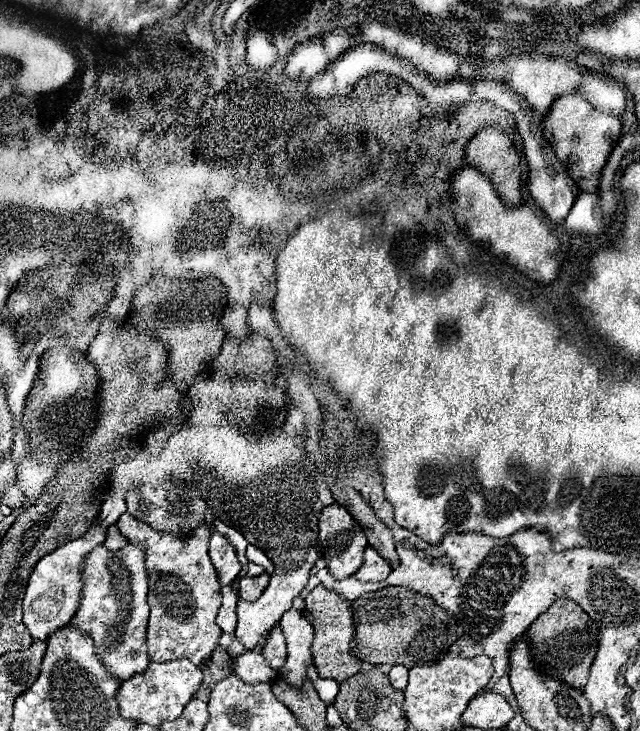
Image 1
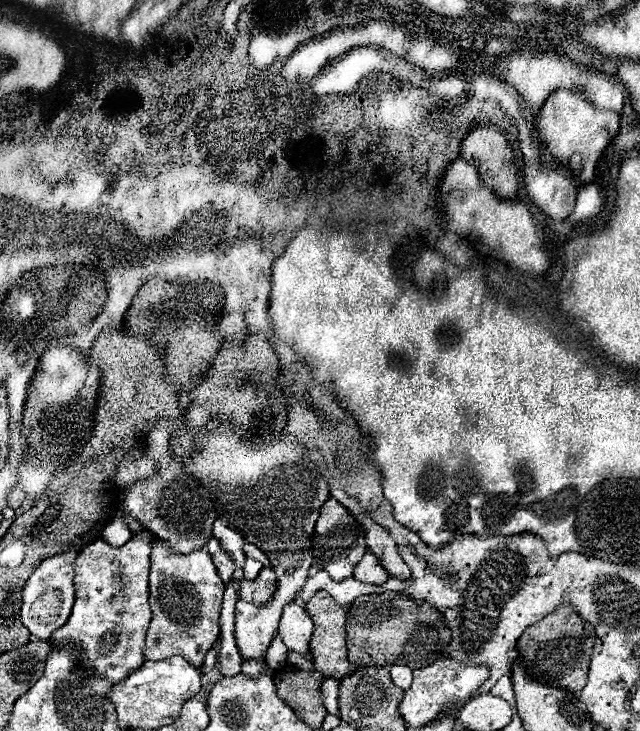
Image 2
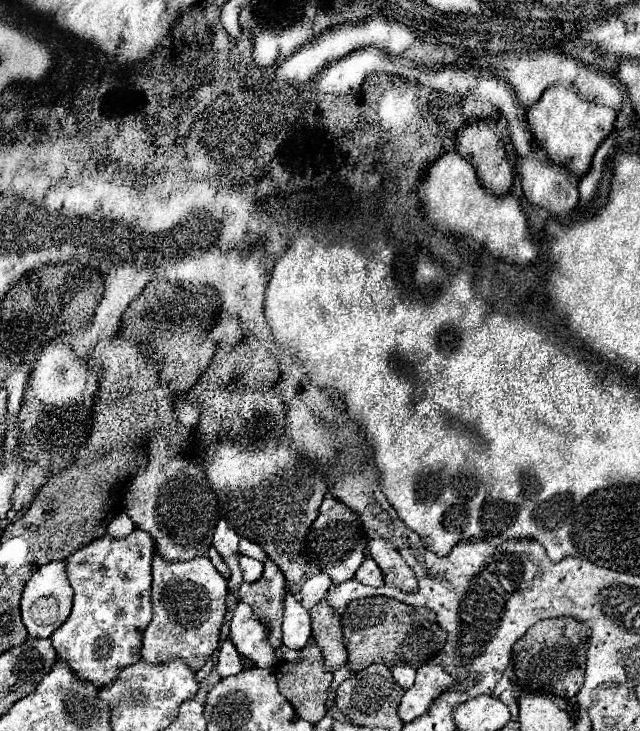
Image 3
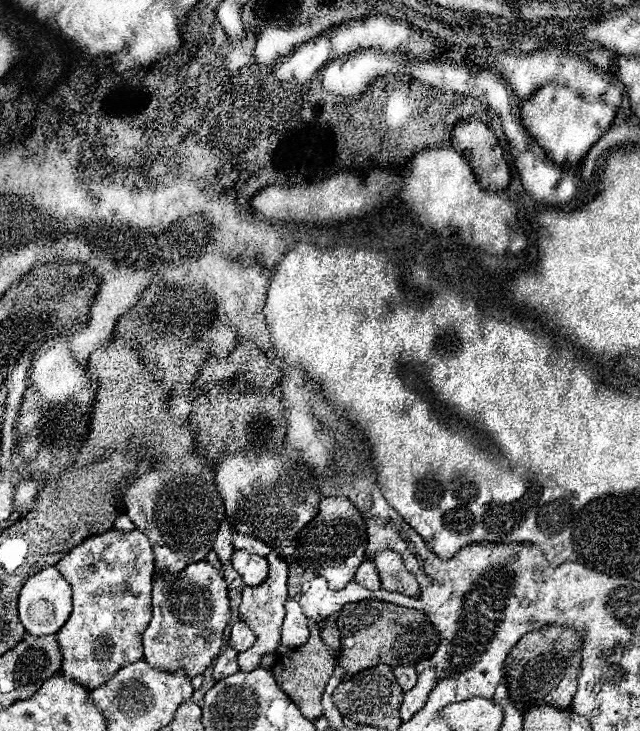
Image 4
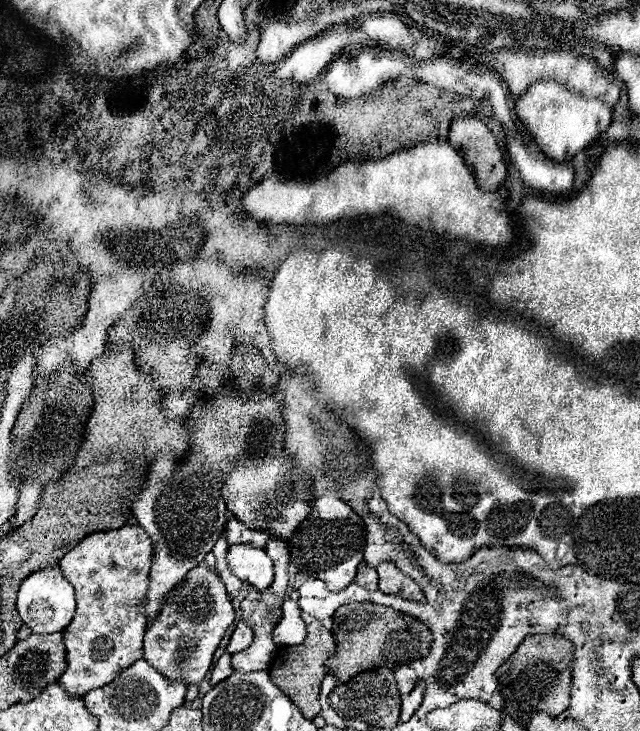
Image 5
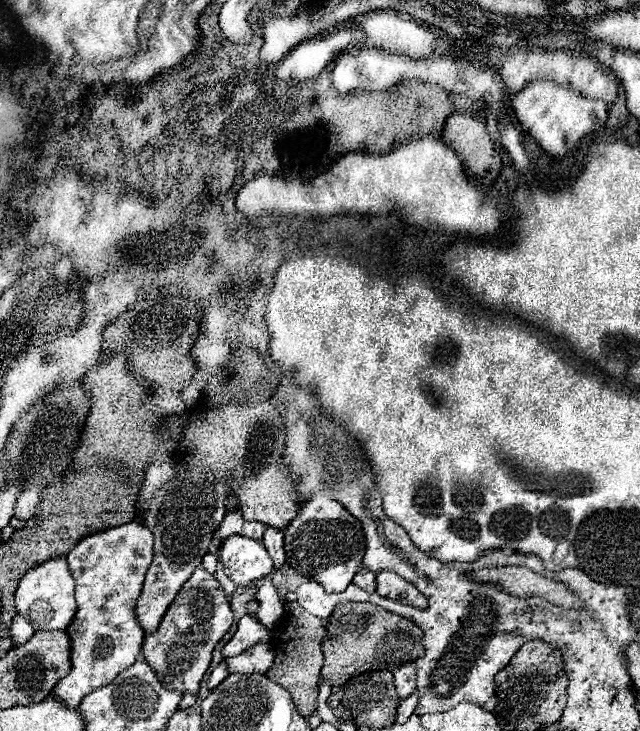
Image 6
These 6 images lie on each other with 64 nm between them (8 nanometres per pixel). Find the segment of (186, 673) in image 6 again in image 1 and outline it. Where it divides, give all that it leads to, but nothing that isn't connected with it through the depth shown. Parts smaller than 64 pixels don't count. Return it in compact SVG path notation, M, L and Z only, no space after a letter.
M128 514L128 518L118 520L118 530L128 538L130 544L138 544L146 552L146 572L148 572L148 654L156 660L188 658L202 666L214 648L222 630L216 624L216 614L222 604L220 582L216 570L208 556L210 526L200 522L190 536L178 536L172 532L154 530L152 526L138 522Z

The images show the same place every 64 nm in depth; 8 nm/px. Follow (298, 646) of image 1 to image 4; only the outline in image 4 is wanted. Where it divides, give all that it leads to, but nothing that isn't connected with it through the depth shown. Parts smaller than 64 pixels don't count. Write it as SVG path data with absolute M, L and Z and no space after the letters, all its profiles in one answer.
M292 598L286 600L286 618L281 626L281 645L290 648L298 648L306 644L310 636L308 630L308 618L304 616L300 604Z

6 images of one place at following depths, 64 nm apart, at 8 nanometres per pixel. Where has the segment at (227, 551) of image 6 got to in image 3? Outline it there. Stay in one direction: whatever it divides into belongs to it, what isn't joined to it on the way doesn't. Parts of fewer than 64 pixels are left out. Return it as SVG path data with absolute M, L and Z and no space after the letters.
M240 556L240 570L244 576L244 582L254 582L262 576L264 564L260 560L254 560L250 556Z

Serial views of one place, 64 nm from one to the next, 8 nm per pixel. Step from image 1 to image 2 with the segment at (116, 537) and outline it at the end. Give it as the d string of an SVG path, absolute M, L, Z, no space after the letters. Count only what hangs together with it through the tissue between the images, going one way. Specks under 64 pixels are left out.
M116 518L116 520L112 520L112 522L104 528L102 538L104 538L110 546L118 548L118 546L122 546L126 540L130 540L132 534L130 534L130 530L126 528L124 520L122 520L122 518Z

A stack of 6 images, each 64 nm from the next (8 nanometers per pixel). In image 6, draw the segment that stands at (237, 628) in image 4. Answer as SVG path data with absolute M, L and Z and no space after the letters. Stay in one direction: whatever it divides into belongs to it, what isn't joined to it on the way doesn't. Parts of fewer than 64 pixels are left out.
M248 615L238 622L238 630L234 632L232 640L224 646L222 656L238 656L238 652L254 646L267 638L268 628Z

